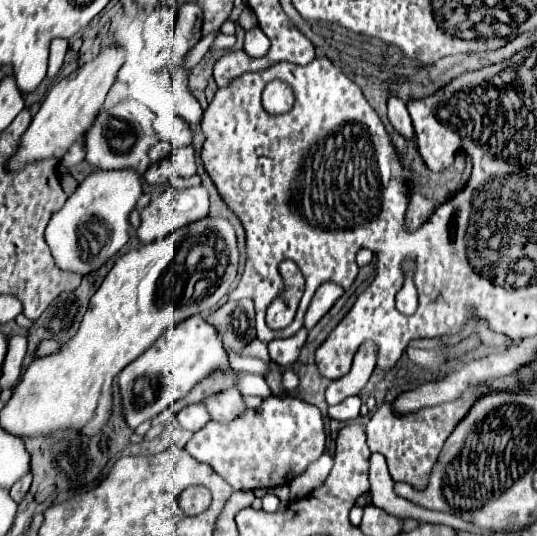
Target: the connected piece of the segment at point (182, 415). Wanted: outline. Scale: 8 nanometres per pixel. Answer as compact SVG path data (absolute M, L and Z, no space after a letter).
M191 404L187 408L183 408L179 414L177 414L177 422L185 428L185 430L191 430L191 432L197 432L199 428L203 428L203 424L207 424L211 420L205 404Z

